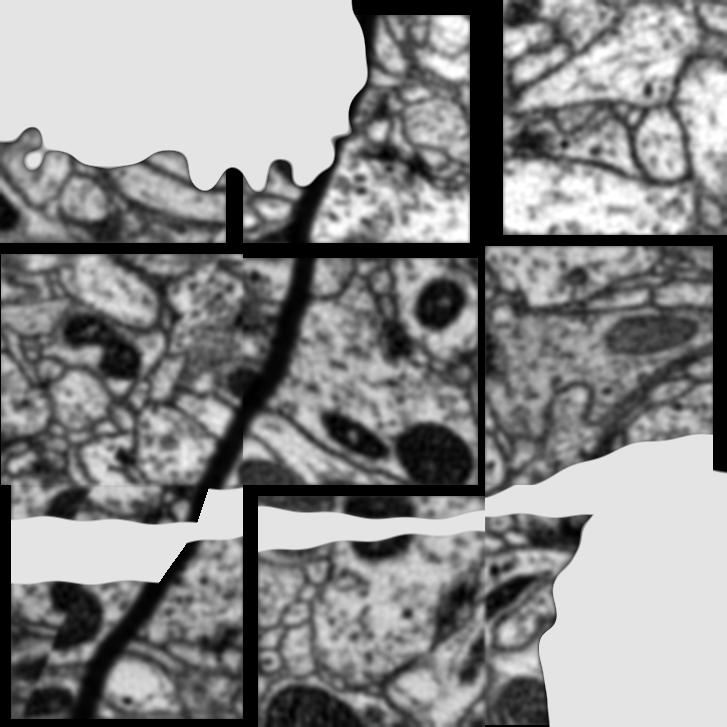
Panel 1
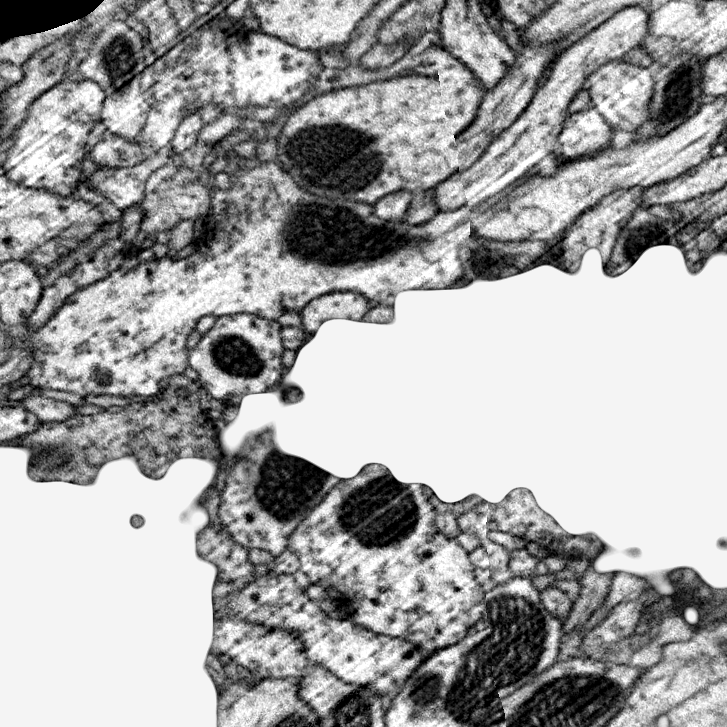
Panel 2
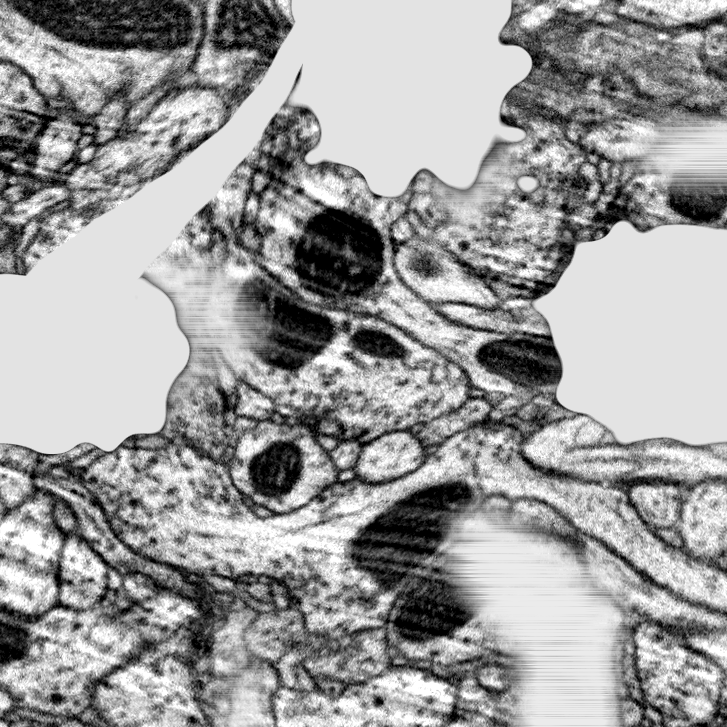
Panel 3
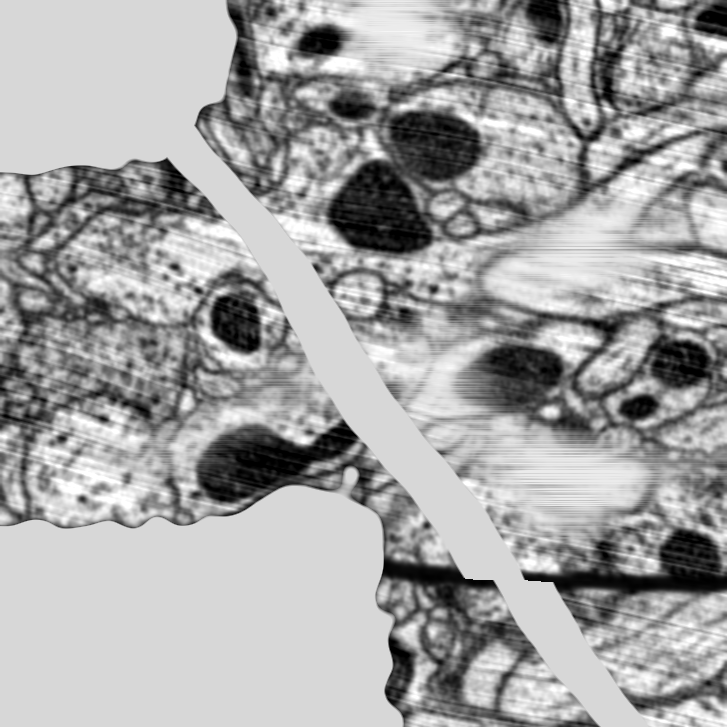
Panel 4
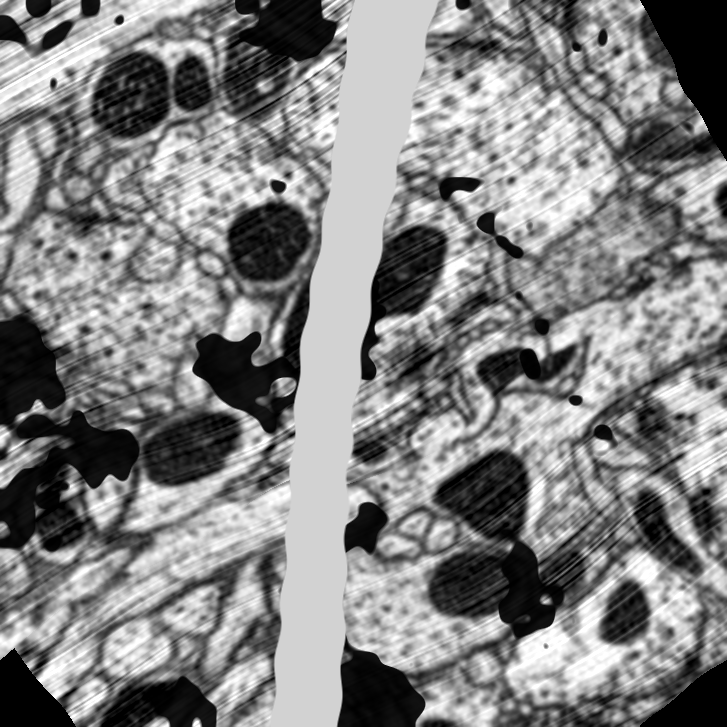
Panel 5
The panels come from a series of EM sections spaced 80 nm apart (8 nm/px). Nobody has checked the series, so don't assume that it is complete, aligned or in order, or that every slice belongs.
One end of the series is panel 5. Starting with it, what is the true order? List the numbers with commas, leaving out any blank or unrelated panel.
5, 4, 3, 2, 1

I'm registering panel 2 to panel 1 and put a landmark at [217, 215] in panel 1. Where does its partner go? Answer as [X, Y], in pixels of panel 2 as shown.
[473, 194]

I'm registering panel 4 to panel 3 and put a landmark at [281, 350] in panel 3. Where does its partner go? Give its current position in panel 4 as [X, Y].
[245, 443]

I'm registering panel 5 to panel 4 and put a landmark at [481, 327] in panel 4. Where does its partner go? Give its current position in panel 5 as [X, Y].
[253, 472]

